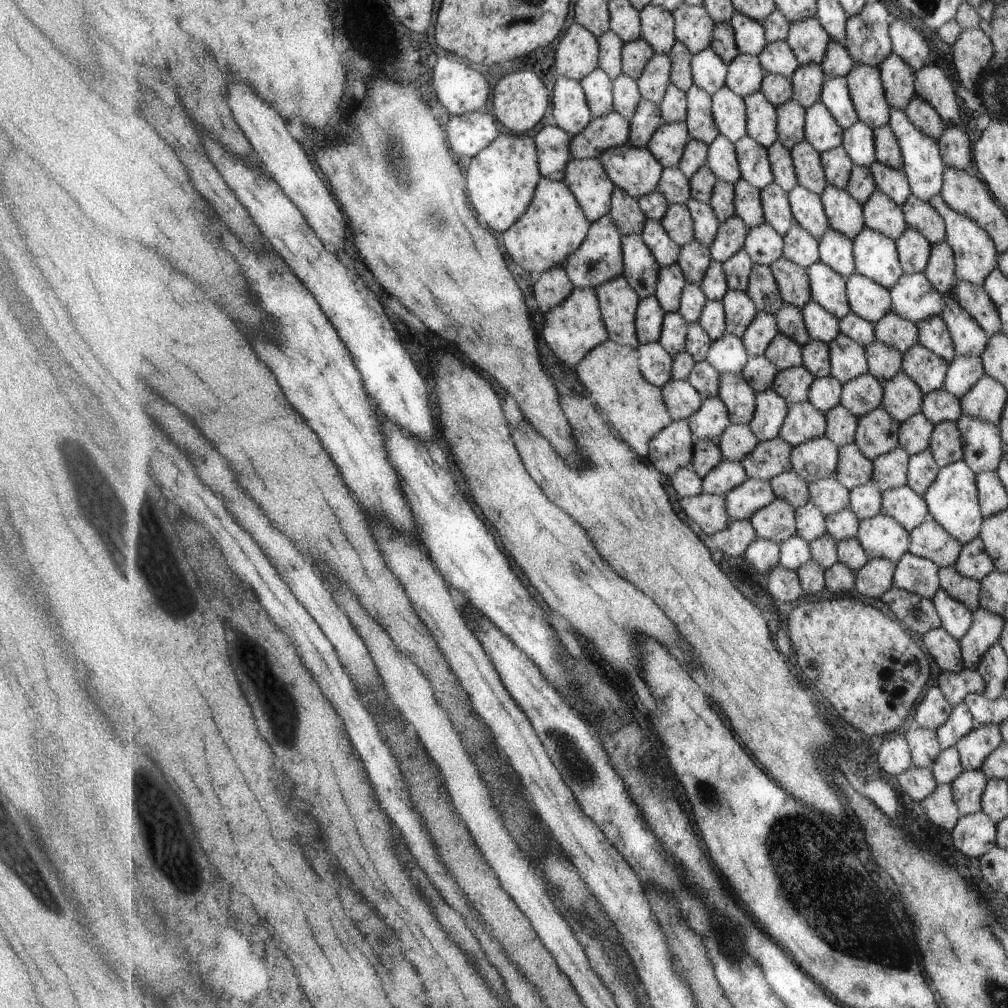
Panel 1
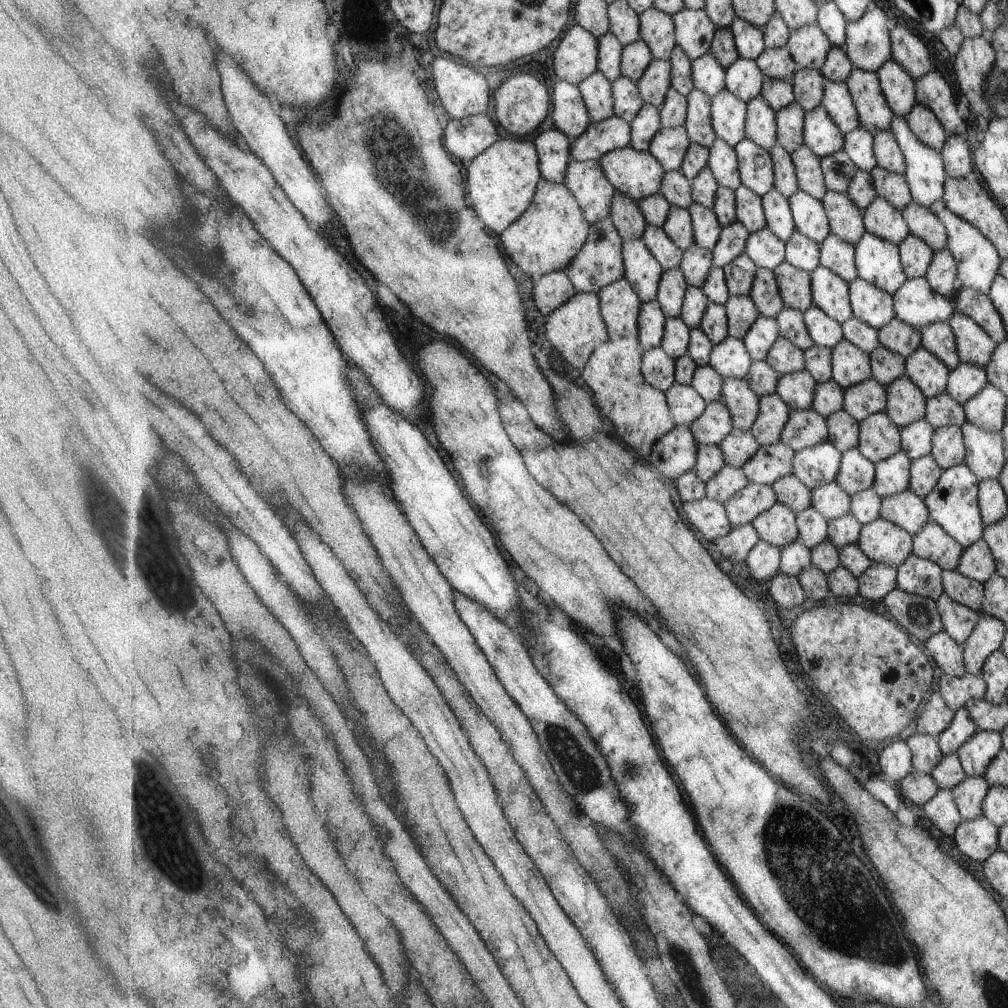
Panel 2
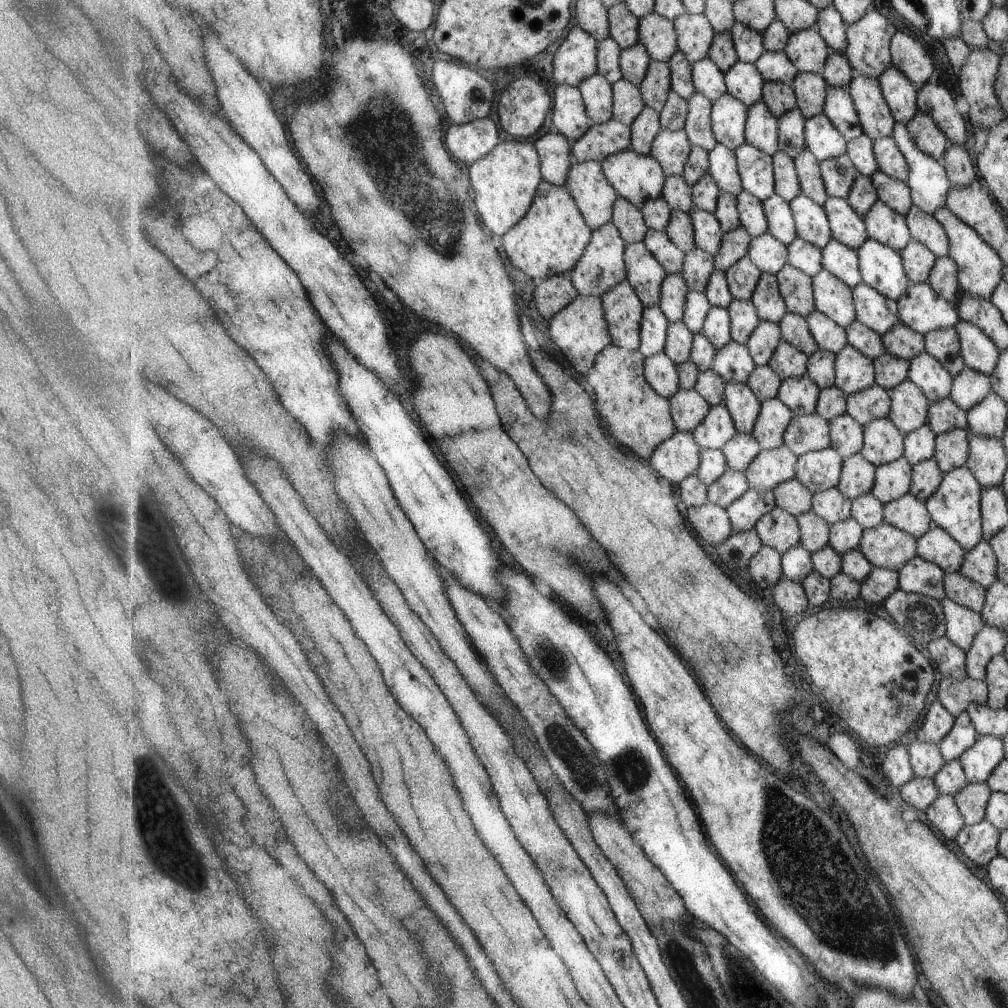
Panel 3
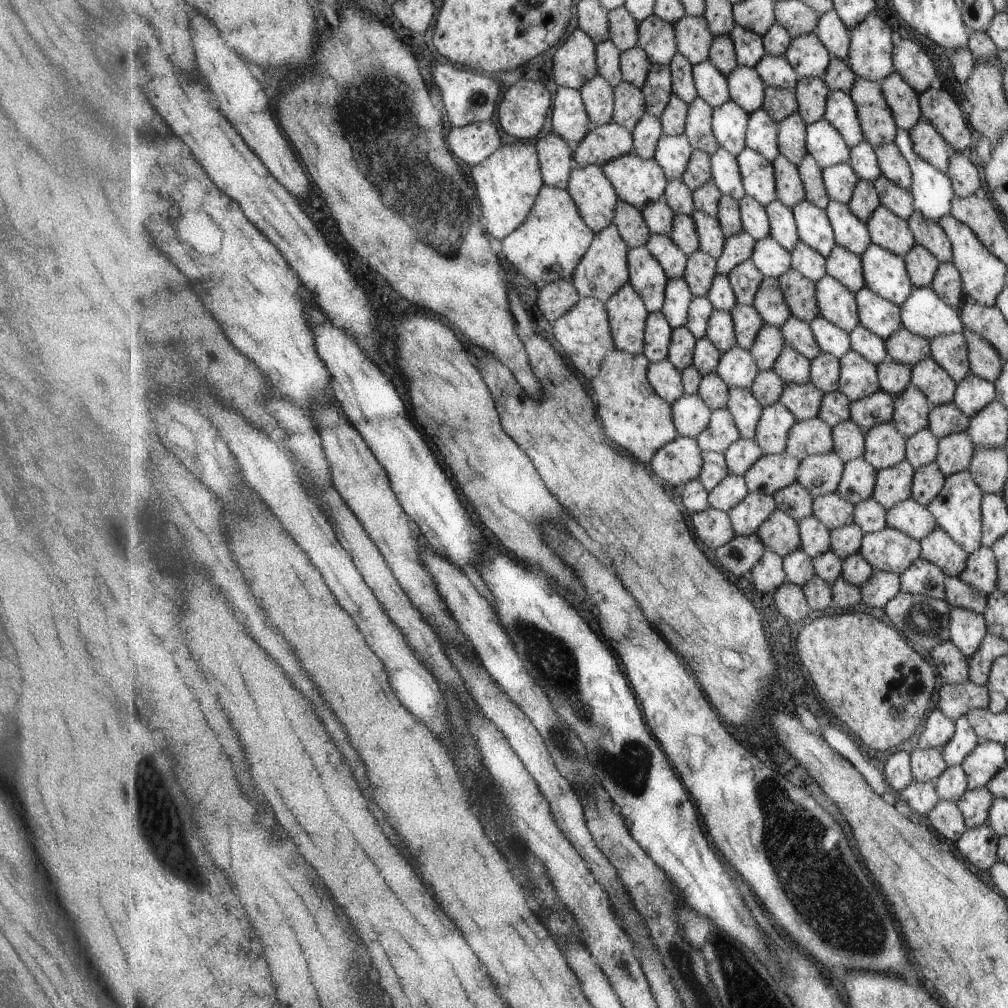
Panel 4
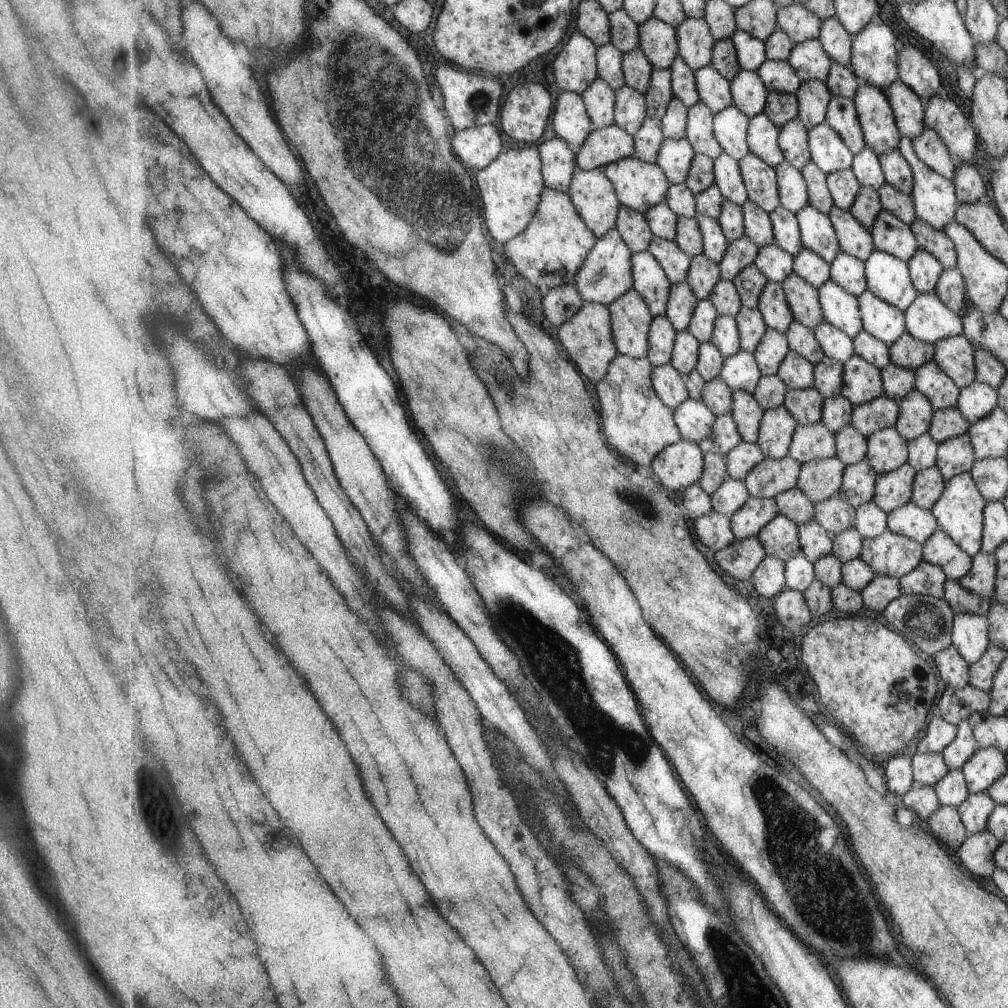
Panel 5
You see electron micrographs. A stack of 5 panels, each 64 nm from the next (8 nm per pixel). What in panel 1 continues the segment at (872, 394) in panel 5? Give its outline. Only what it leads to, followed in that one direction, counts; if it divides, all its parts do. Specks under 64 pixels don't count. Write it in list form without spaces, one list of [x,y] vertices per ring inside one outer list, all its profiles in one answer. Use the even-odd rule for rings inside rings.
[[[839,334],[830,346],[831,375],[842,385],[870,373],[866,348],[845,334]]]

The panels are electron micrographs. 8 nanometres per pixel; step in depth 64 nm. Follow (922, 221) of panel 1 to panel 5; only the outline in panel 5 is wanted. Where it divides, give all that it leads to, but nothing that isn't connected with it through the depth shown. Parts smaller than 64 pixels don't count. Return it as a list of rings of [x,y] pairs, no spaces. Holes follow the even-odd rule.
[[[917,217],[911,228],[923,250],[930,252],[945,269],[958,268],[958,252],[955,243],[946,232],[935,230],[931,224]]]

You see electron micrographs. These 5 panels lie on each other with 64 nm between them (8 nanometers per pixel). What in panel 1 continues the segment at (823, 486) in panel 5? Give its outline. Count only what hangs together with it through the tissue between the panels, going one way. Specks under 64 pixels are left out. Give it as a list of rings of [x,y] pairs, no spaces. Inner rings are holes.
[[[826,435],[794,447],[792,469],[811,484],[838,470],[839,448]]]

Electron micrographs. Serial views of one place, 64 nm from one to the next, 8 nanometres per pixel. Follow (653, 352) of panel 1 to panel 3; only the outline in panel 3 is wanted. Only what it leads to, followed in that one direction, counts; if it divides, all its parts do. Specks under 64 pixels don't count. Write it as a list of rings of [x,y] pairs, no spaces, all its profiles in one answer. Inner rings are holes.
[[[667,353],[655,354],[646,360],[647,382],[658,393],[671,400],[682,389],[678,364]]]

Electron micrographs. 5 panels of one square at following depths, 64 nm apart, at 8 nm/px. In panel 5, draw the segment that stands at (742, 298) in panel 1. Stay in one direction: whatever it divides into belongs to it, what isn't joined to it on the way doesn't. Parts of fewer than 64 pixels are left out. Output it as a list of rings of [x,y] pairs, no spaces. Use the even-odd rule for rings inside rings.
[[[743,307],[736,316],[736,320],[740,330],[742,349],[745,352],[754,353],[769,330],[762,312],[759,309]]]

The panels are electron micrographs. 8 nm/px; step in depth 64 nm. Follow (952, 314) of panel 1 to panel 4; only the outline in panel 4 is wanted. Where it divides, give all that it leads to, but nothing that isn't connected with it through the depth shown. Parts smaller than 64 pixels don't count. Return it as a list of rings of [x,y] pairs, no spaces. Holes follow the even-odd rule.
[[[964,328],[963,333],[967,338],[967,348],[970,349],[971,373],[995,384],[1001,378],[1005,366],[998,349],[977,332]]]

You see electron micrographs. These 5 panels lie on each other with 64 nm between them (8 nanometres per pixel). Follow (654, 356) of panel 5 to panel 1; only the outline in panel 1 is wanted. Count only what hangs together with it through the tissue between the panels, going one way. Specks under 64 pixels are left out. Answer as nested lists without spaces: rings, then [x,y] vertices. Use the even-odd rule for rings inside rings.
[[[655,295],[641,299],[636,320],[636,330],[641,345],[660,343],[666,314]]]

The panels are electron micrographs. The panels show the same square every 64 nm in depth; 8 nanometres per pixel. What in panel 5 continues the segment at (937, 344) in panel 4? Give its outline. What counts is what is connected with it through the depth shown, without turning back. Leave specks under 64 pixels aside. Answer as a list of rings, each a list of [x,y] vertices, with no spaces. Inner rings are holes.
[[[964,334],[939,340],[934,345],[935,361],[960,389],[970,387],[978,379],[978,365],[975,364],[977,349]]]

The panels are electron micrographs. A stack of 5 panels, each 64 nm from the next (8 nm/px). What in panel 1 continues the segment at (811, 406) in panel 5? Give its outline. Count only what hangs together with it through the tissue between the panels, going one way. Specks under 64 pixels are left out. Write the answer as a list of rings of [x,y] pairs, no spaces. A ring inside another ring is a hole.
[[[804,366],[781,369],[776,375],[773,389],[788,403],[809,401],[811,386],[816,377]]]

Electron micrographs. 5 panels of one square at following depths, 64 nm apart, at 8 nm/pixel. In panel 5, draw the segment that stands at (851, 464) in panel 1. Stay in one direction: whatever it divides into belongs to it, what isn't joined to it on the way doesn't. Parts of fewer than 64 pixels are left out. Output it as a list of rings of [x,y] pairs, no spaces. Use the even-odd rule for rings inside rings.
[[[865,458],[859,464],[846,466],[843,486],[838,493],[843,500],[850,502],[855,508],[874,500],[878,473],[871,468],[870,460]]]

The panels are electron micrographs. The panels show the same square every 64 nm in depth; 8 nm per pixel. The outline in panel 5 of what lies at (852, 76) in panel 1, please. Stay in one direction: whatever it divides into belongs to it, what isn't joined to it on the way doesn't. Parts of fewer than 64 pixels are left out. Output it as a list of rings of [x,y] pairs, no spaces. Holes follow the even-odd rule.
[[[861,83],[854,101],[867,146],[879,155],[899,150],[902,132],[886,92],[875,85]]]

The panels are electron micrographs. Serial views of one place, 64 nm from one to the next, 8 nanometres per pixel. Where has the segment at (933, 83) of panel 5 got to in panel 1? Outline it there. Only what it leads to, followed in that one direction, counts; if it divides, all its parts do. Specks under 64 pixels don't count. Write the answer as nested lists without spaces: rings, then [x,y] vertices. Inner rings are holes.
[[[894,20],[890,36],[894,52],[898,53],[915,72],[922,70],[929,62],[929,44],[923,34],[903,20]]]

